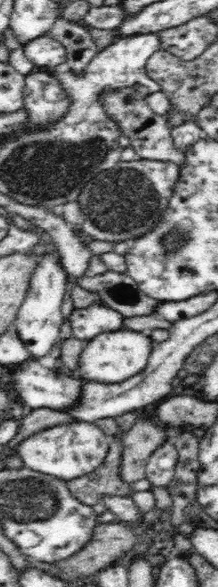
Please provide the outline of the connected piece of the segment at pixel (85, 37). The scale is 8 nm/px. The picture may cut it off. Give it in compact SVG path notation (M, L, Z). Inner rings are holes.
M60 17L48 34L59 41L67 53L66 65L72 73L82 75L86 65L98 55L98 47L88 29L80 23L70 22Z

